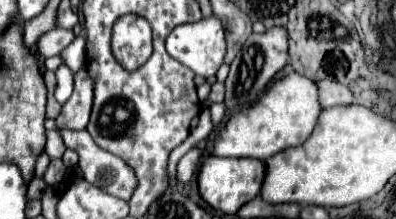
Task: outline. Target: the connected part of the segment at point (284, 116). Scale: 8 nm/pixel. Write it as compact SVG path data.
M293 72L281 80L275 80L253 106L233 114L227 120L225 128L219 130L215 138L215 156L267 160L279 150L303 144L311 136L311 130L315 128L319 114L319 88L313 80Z

